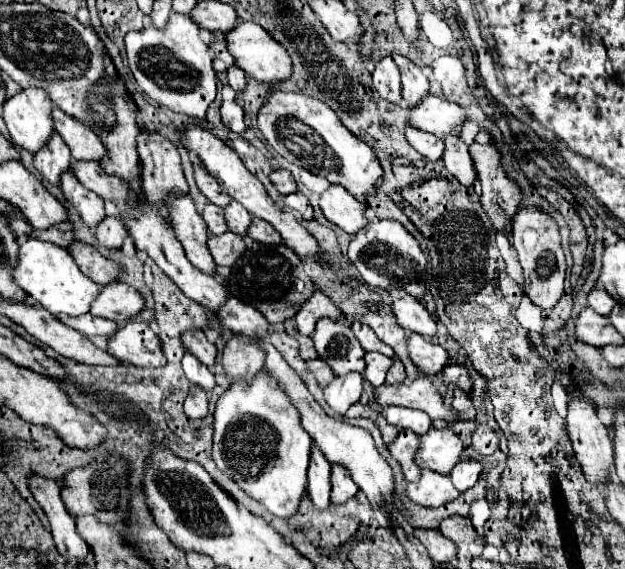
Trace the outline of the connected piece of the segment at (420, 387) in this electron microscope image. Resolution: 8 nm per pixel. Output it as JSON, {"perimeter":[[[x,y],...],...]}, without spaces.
{"perimeter":[[[420,376],[414,382],[402,382],[402,384],[382,384],[380,388],[374,388],[374,402],[378,406],[406,406],[406,408],[418,408],[424,410],[432,420],[456,420],[458,412],[448,410],[438,394],[438,390],[432,386],[432,382],[426,376]]]}

